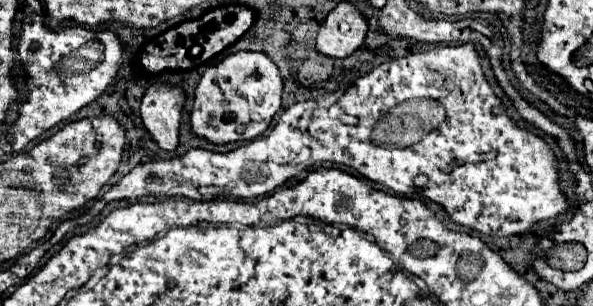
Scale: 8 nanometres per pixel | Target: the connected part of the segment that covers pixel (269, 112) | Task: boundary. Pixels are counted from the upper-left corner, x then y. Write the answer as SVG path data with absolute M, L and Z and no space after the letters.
M236 52L210 64L202 74L196 94L190 124L194 134L214 142L242 142L258 138L272 122L282 106L282 76L278 66L264 52Z

